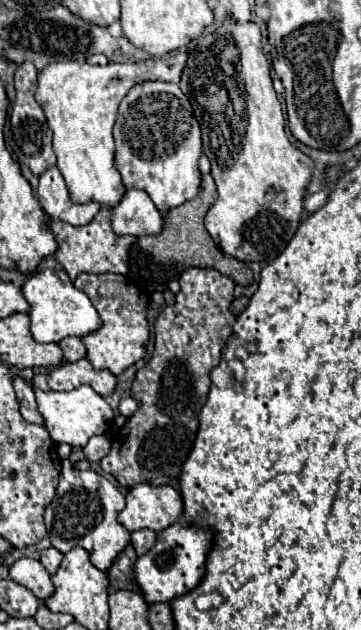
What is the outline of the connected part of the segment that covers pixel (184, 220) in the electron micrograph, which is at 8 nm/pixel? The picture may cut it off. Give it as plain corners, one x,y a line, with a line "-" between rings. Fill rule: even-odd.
210,173
202,176
198,195
194,200
188,200
180,204
178,208
172,208
166,218
162,232
156,236
140,236
136,238
134,246
130,248
130,270
140,274
146,280
152,280
154,276
160,276
164,270
172,270
174,266
184,268
216,268
220,274
232,278
236,284
250,286
252,284
252,270
246,262
238,262
232,256
226,256
210,238
208,230
204,228
204,214
212,206
218,194
213,177
-
206,188
206,190
204,190

